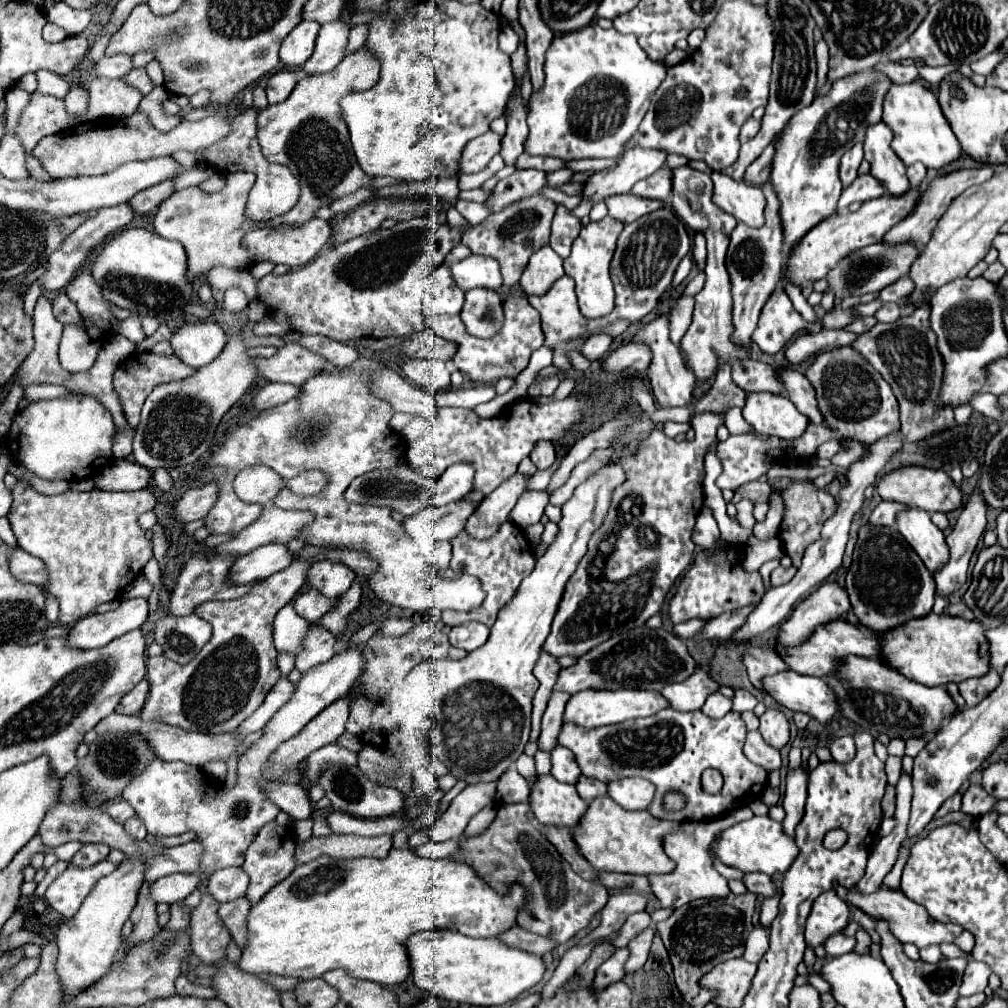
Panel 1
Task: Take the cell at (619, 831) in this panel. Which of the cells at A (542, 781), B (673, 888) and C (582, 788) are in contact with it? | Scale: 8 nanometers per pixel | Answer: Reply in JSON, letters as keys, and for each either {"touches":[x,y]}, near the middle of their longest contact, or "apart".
{"A":{"touches":[581,816]},"B":{"touches":[666,854]},"C":{"touches":[596,797]}}

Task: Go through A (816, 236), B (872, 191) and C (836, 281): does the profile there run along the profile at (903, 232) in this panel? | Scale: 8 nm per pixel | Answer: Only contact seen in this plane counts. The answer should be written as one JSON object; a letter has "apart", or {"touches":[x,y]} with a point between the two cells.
{"A":{"touches":[904,217]},"B":"apart","C":{"touches":[901,243]}}

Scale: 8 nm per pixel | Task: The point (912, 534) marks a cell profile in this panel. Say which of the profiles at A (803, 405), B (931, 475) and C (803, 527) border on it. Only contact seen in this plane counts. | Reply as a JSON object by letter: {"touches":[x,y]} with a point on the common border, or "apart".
{"A":"apart","B":{"touches":[919,508]},"C":"apart"}

